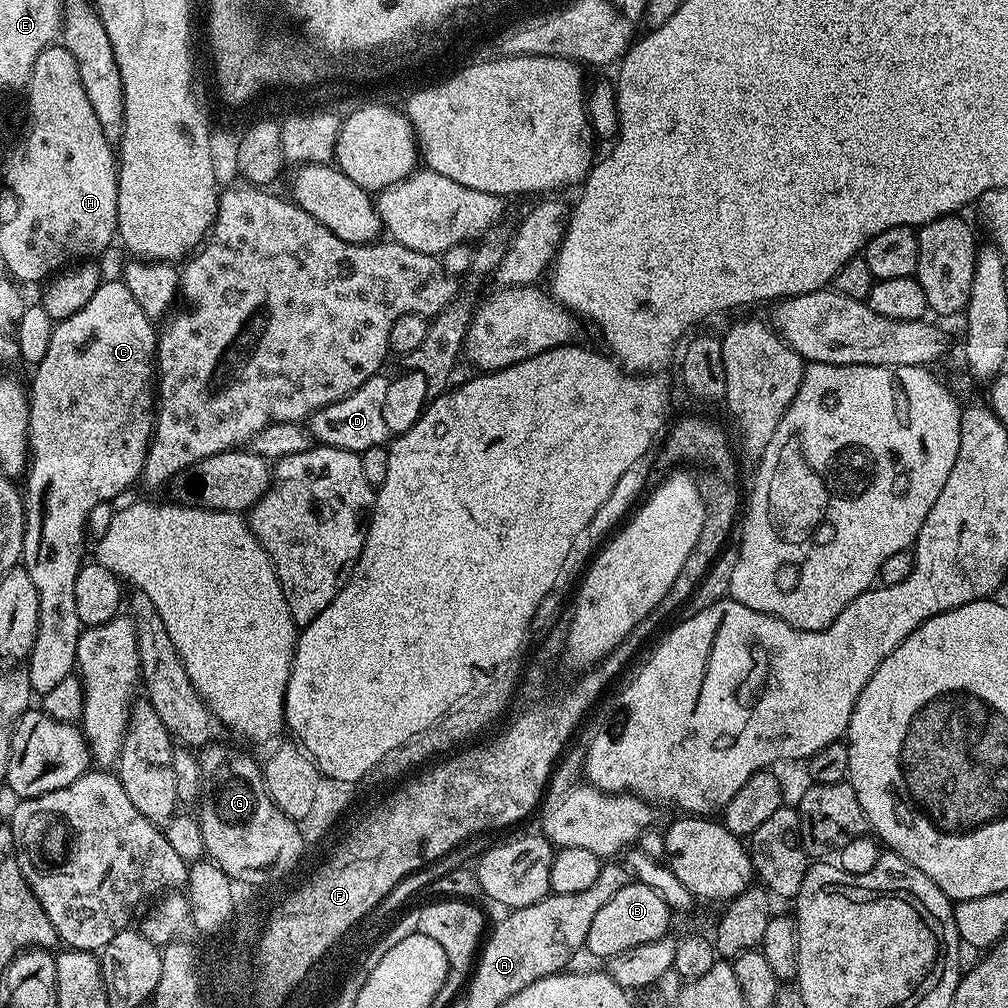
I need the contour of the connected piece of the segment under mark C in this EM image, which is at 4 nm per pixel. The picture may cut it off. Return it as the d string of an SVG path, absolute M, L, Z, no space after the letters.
M105 279L94 290L94 294L84 306L70 318L59 321L52 329L50 338L50 350L42 362L35 365L32 376L32 388L28 392L28 447L30 449L30 463L26 469L26 481L28 489L23 489L24 498L24 554L22 567L30 574L30 582L36 584L38 590L38 630L34 638L32 652L26 661L28 681L33 693L43 694L54 690L62 678L73 675L76 666L76 643L82 631L82 625L78 618L78 606L74 602L74 578L78 578L84 556L84 527L88 524L88 515L95 510L99 504L120 496L132 483L139 481L144 468L144 459L148 453L148 443L152 441L152 425L154 423L154 409L156 406L156 393L154 391L154 361L156 359L156 338L158 332L153 321L149 320L147 314L134 302L134 296L124 284L123 279Z

